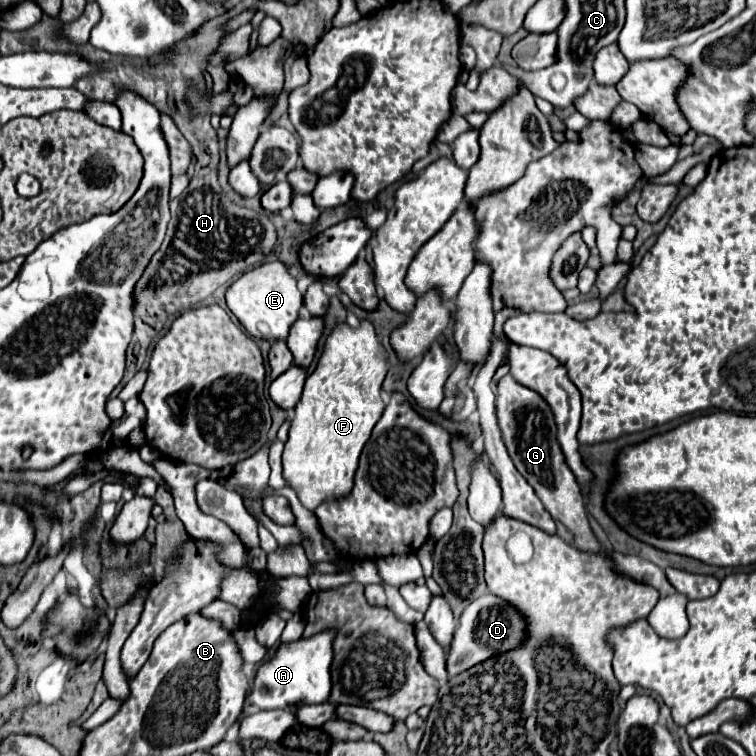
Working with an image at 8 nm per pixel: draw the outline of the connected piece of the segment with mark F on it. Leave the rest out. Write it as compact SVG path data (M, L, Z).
M361 320L357 328L337 324L325 342L317 370L305 382L281 462L287 486L297 492L309 512L327 500L347 496L353 488L359 454L385 408L381 384L387 374L387 362L379 358L381 350L381 340L371 322Z

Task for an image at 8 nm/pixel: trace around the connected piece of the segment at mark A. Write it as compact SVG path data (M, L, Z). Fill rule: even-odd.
M327 630L311 638L301 638L291 644L279 644L275 652L261 664L255 676L251 704L259 710L275 710L285 706L327 702L331 692L329 668L333 662L333 648L331 648L333 638L335 638L335 632Z

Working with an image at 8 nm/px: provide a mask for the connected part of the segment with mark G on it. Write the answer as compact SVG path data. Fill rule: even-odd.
M511 374L499 380L497 392L499 392L497 422L501 428L501 438L507 446L507 452L515 468L533 486L535 494L539 496L543 506L549 510L549 514L553 518L559 518L573 532L577 548L581 548L583 552L603 550L589 528L581 486L577 484L573 472L565 464L565 456L557 444L557 438L555 438L557 426L555 426L555 420L553 420L553 414L547 402L537 392L531 392L529 388L515 382Z

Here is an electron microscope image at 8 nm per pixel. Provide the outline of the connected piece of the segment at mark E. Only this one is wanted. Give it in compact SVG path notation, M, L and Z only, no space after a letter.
M275 260L265 262L253 268L251 272L245 272L239 280L235 280L227 290L227 306L241 320L241 324L251 336L279 340L287 338L291 324L299 318L303 294L297 288L297 280L289 274L289 268Z

